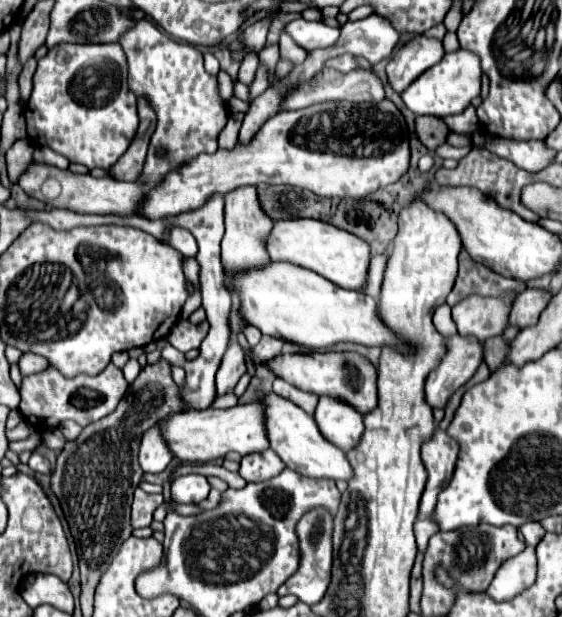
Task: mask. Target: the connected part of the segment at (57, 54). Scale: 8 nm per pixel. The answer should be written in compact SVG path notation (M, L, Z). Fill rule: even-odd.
M59 44L55 48L51 48L37 66L37 72L33 76L33 92L29 102L25 104L25 120L27 120L27 136L35 146L49 146L51 150L63 154L65 158L69 158L69 162L77 162L77 164L85 164L87 168L111 168L129 148L137 126L139 126L139 114L137 114L137 96L131 92L129 84L127 84L127 60L125 60L125 52L121 48L121 44Z

